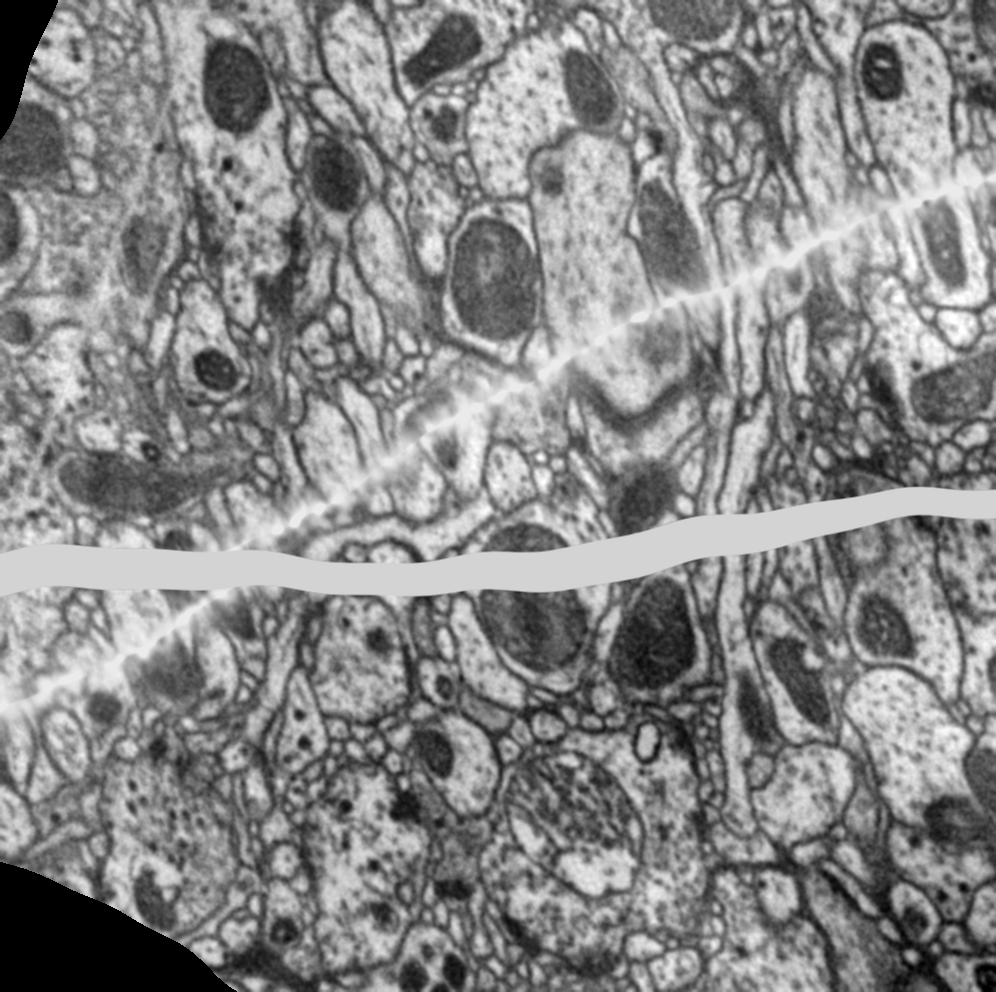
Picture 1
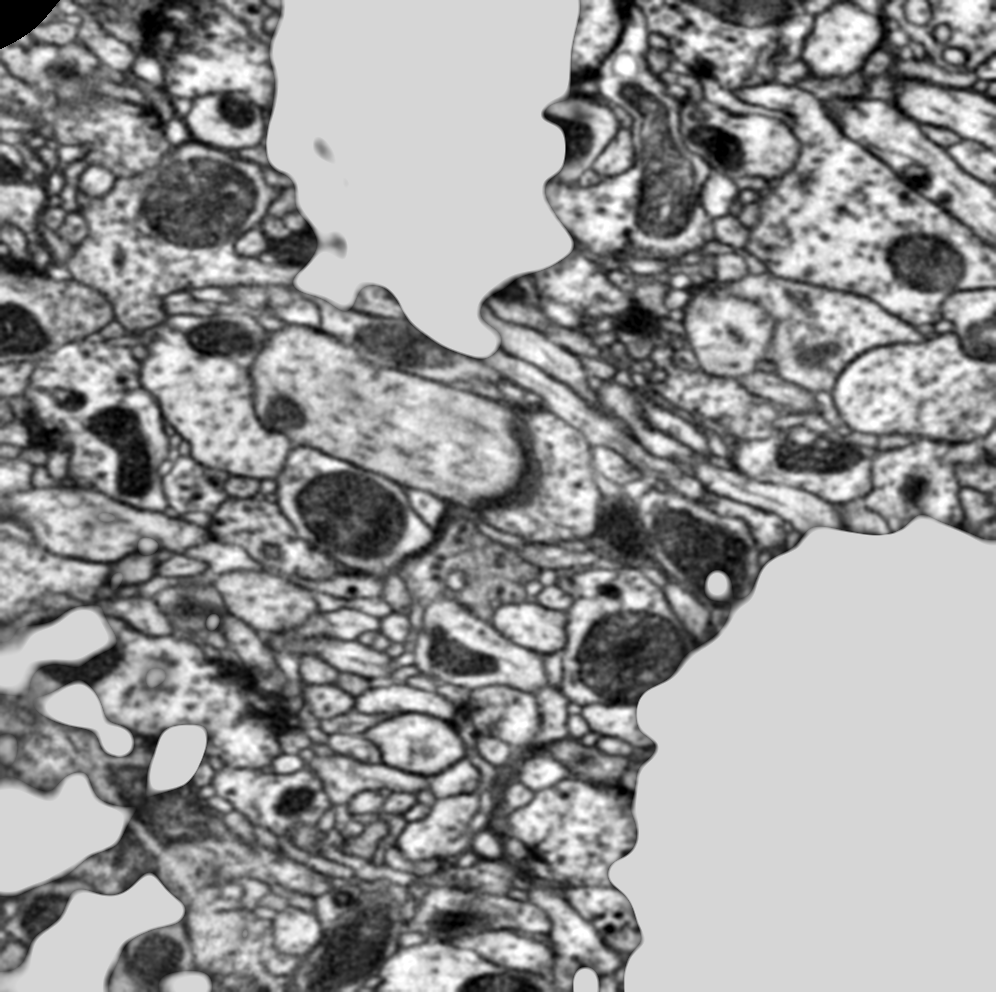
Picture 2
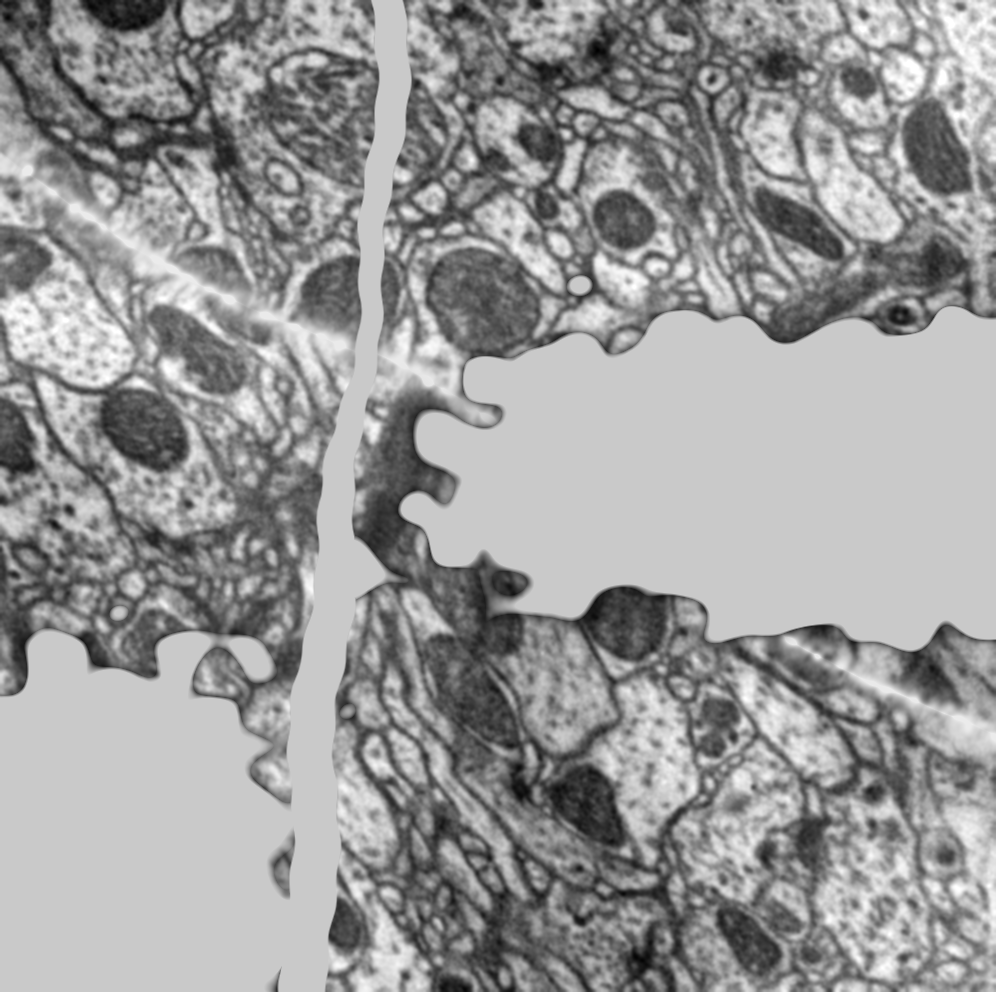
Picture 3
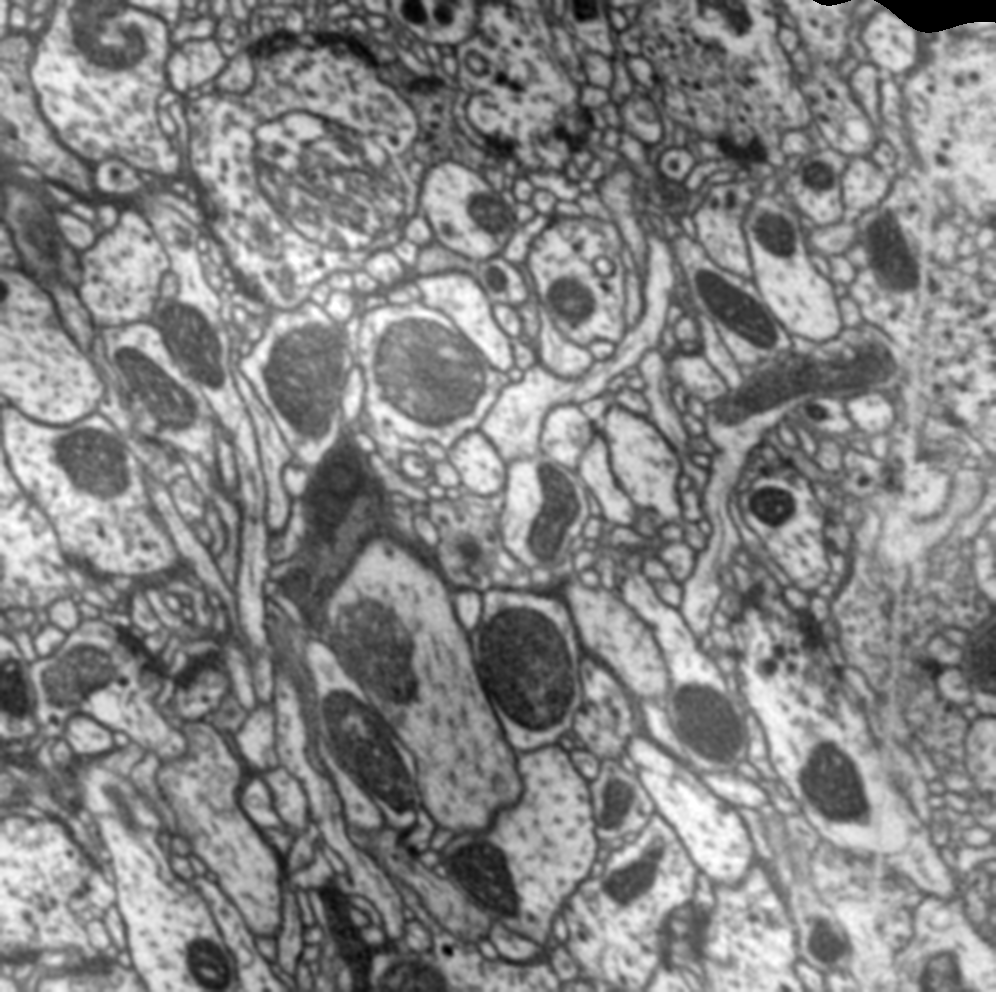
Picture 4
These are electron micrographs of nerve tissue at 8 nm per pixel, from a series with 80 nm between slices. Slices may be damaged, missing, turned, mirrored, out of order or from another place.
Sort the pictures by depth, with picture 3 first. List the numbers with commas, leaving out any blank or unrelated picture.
3, 4, 1, 2

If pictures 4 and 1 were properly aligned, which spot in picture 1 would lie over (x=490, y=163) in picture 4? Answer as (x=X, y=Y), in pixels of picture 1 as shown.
(x=417, y=796)

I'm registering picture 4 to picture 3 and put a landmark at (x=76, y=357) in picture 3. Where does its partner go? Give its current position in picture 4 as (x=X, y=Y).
(x=39, y=391)

